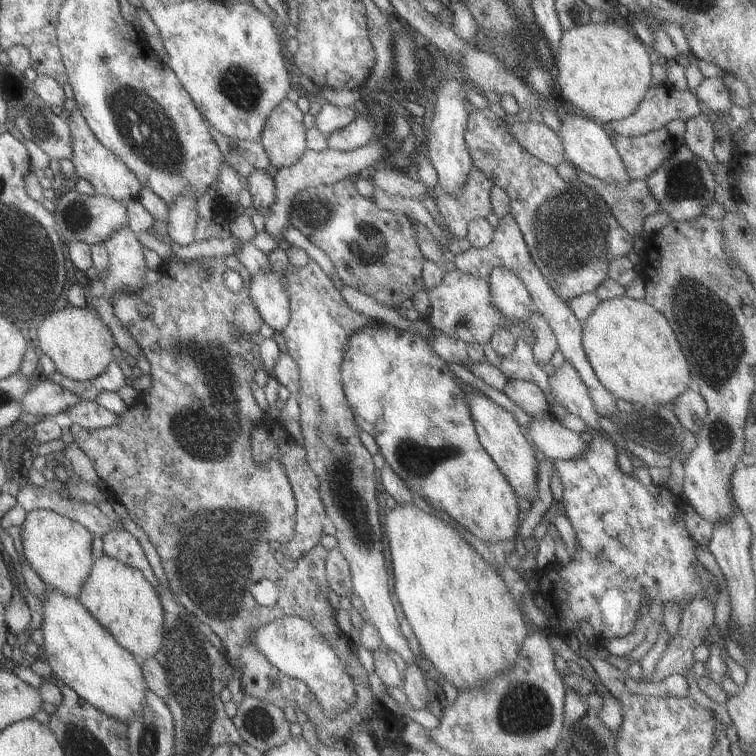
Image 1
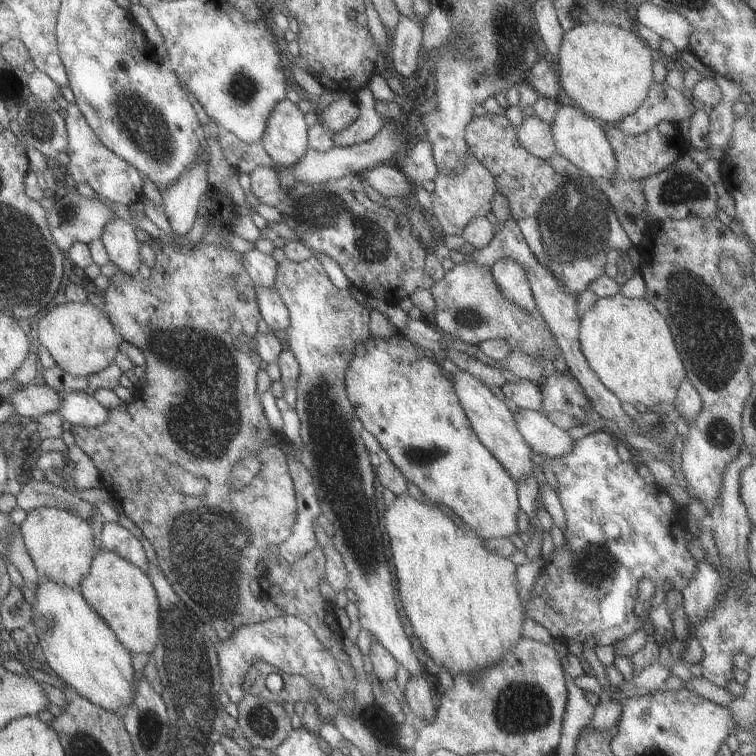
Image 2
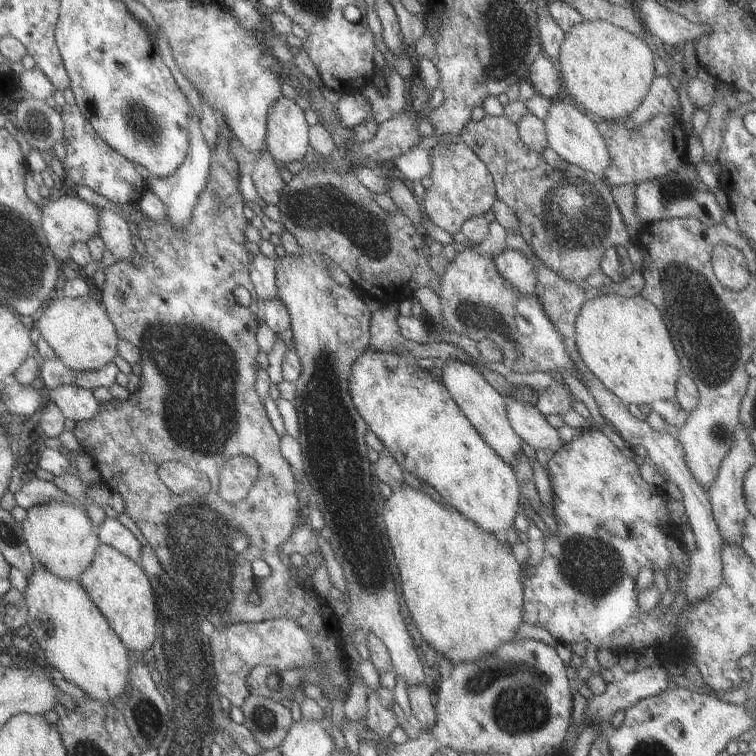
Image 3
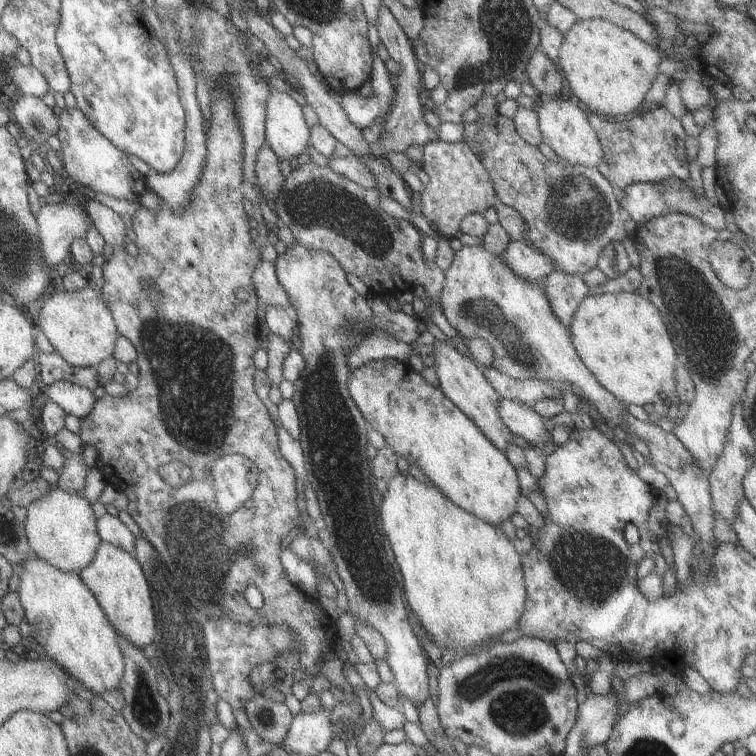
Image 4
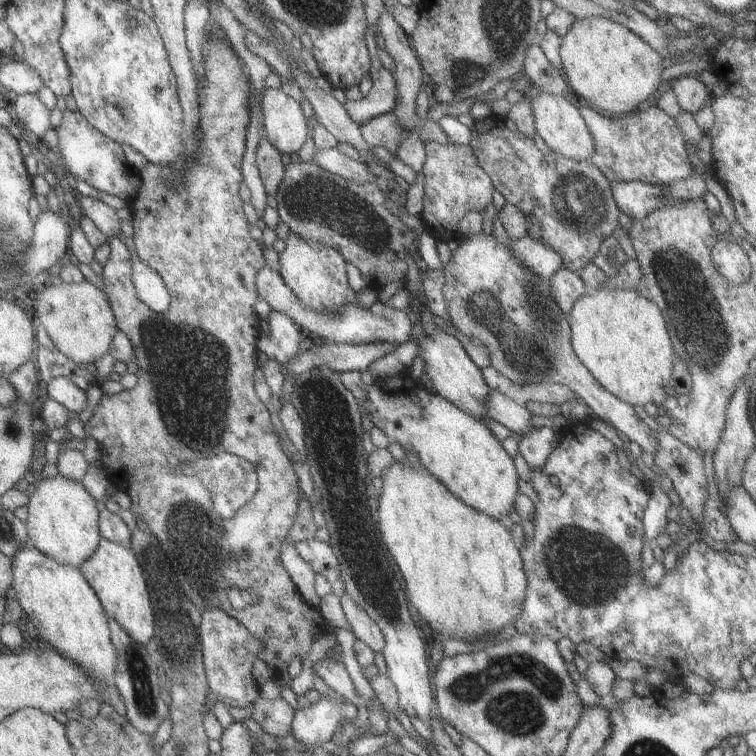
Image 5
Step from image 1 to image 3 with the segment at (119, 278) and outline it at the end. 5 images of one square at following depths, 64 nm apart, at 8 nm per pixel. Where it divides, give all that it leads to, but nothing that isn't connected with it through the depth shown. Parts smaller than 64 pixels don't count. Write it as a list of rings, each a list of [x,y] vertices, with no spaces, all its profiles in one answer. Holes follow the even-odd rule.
[[[95,208],[98,219],[97,235],[101,238],[105,249],[115,260],[129,262],[133,256],[134,247],[131,244],[131,234],[127,227],[127,220],[102,208]]]

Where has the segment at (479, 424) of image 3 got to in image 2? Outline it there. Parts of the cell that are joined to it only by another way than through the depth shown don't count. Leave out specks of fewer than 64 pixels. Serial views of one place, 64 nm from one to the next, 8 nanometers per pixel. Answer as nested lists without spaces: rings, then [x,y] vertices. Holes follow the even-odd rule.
[[[457,368],[454,373],[446,373],[446,375],[453,386],[457,402],[459,402],[459,406],[461,406],[461,410],[463,410],[463,414],[475,432],[479,443],[491,452],[491,456],[495,456],[495,460],[507,470],[507,474],[513,480],[525,480],[527,476],[532,476],[534,464],[529,459],[531,450],[517,432],[512,414],[505,403],[493,395],[479,378],[474,378],[473,374],[469,374],[465,370]]]

